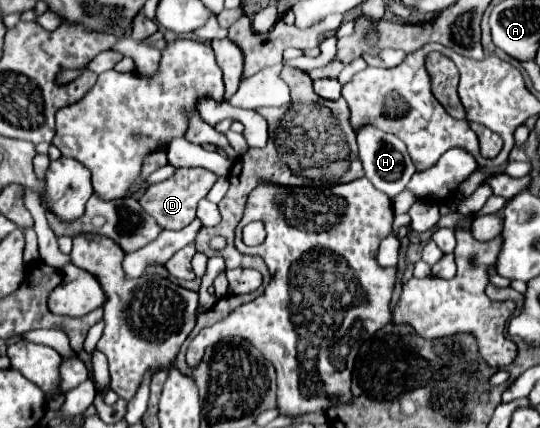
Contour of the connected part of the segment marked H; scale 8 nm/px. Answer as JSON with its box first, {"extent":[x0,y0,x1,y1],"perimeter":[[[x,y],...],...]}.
{"extent":[357,126,415,198],"perimeter":[[[361,126],[357,130],[357,144],[359,144],[359,160],[363,164],[365,176],[371,180],[371,184],[377,190],[385,192],[389,198],[395,198],[399,192],[403,192],[407,182],[415,174],[415,166],[407,152],[407,146],[395,134],[381,132],[375,126]]]}

